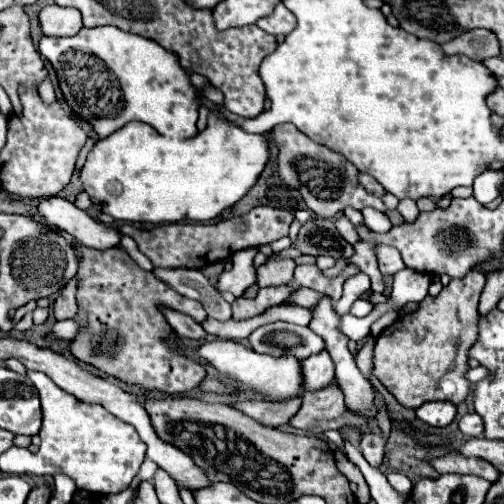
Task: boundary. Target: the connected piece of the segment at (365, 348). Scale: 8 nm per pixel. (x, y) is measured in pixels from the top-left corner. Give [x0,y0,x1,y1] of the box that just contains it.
[356,338,376,378]

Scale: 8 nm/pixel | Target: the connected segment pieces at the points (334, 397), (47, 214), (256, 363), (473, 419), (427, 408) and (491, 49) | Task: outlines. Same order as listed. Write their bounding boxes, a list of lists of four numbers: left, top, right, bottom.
[[290,382,368,436],[36,198,120,250],[194,340,304,402],[458,412,484,436],[416,402,456,426],[442,32,500,60]]

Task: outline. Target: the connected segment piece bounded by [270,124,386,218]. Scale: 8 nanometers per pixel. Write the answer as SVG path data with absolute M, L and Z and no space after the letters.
M280 124L270 130L270 136L276 142L278 148L278 174L280 180L288 186L292 186L296 192L300 192L306 206L320 218L334 218L338 212L342 212L346 206L352 206L356 210L362 210L366 206L376 208L380 212L386 212L386 206L380 198L368 194L358 184L358 170L352 162L348 162L344 156L328 150L326 146L320 146L312 142L306 134L302 134L292 124Z

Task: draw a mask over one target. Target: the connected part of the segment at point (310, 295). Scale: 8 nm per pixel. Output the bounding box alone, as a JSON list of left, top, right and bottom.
[288,286,322,308]

